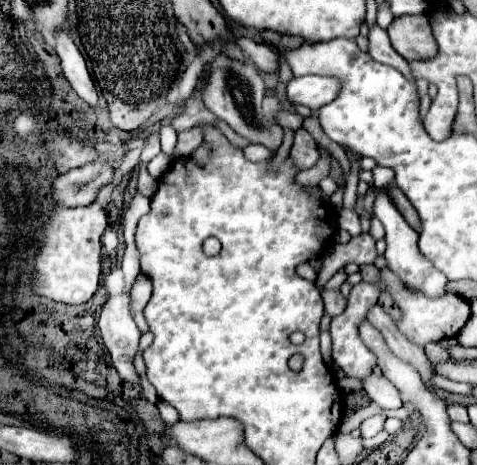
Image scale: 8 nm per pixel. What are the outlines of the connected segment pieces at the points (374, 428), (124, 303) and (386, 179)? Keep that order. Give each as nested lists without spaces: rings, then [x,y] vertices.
[[[377,414],[377,416],[367,418],[367,420],[361,424],[361,436],[363,436],[363,438],[373,438],[375,434],[379,434],[379,432],[383,430],[383,424],[385,424],[385,416],[383,416],[383,414]]]
[[[119,294],[109,298],[99,316],[99,330],[101,338],[113,358],[113,366],[121,374],[125,382],[139,384],[139,374],[133,366],[133,358],[139,352],[139,338],[141,332],[133,322],[129,310],[129,296]]]
[[[377,166],[373,170],[373,178],[375,178],[375,186],[381,188],[381,186],[387,186],[387,184],[393,184],[393,178],[395,178],[395,172],[391,168],[381,168]]]

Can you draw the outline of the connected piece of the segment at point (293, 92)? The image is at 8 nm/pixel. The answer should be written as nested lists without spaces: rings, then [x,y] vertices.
[[[301,76],[293,78],[287,84],[287,98],[289,102],[297,102],[317,110],[337,98],[341,90],[341,82],[329,76]]]

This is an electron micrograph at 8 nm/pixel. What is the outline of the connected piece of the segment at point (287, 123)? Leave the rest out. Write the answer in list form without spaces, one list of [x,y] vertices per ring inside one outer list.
[[[282,110],[276,115],[276,122],[283,129],[291,129],[297,131],[302,128],[302,117],[292,111]]]

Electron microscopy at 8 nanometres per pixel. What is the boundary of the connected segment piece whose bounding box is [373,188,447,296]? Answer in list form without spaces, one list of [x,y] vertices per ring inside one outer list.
[[[381,188],[377,198],[375,198],[375,204],[373,204],[373,210],[375,210],[375,216],[381,220],[381,224],[385,226],[385,240],[387,240],[387,250],[385,250],[385,260],[387,260],[387,268],[393,270],[405,286],[413,288],[413,290],[421,290],[429,296],[439,296],[439,294],[445,294],[447,292],[447,278],[443,278],[443,274],[439,274],[439,270],[435,270],[435,266],[431,266],[431,262],[427,262],[421,254],[419,254],[419,248],[417,248],[417,240],[419,240],[419,234],[405,222],[405,218],[399,214],[399,210],[395,208],[393,200],[389,198],[389,192],[387,188]]]

